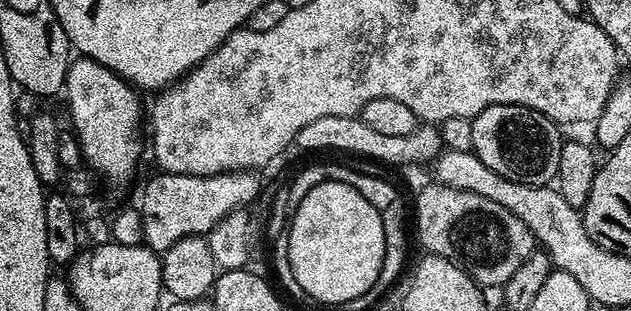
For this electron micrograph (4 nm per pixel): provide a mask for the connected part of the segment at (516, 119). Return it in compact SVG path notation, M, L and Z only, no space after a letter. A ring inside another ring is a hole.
M492 104L471 119L474 130L472 151L490 170L523 184L551 185L556 179L562 143L556 121L521 104Z

